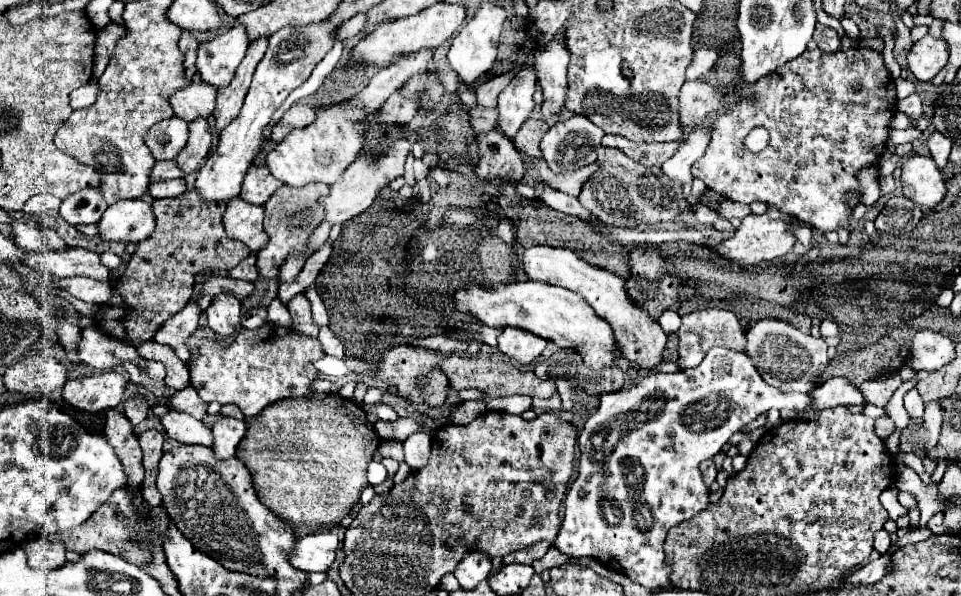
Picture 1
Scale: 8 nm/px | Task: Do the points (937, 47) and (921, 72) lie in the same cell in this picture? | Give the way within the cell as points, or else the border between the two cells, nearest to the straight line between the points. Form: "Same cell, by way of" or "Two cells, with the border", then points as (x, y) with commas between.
Same cell, by way of (926, 59)

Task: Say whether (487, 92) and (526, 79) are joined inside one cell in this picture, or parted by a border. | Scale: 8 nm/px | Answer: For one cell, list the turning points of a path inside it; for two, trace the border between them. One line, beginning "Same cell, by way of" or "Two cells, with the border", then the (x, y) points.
Two cells, with the border (497, 108), (497, 100), (500, 96), (500, 93), (510, 84), (510, 81), (512, 81), (514, 75), (516, 75), (516, 73), (520, 69)

